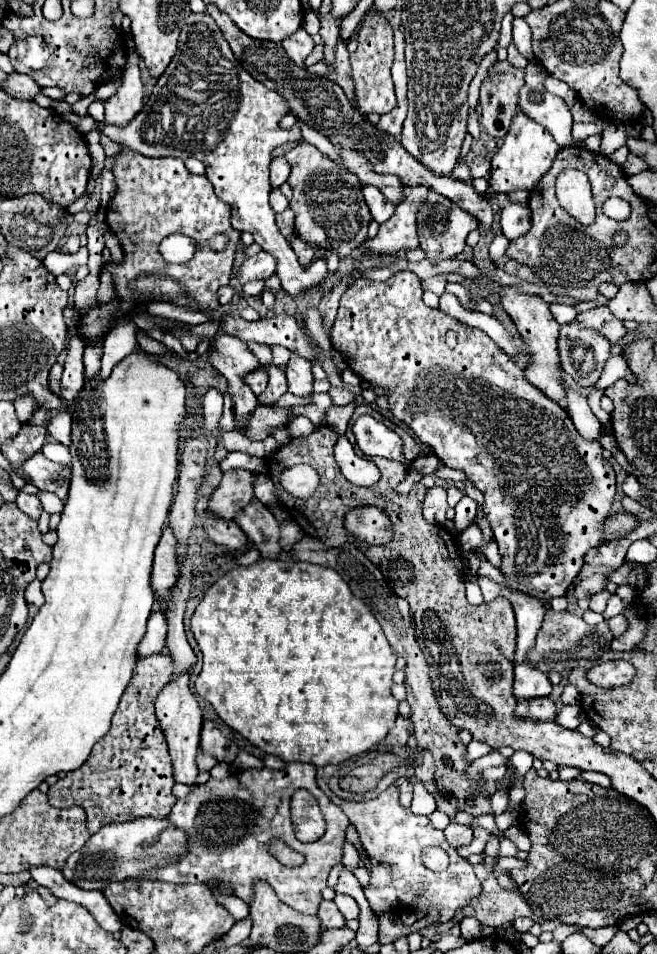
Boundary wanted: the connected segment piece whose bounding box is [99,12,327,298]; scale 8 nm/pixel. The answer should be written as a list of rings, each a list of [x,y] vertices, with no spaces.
[[[205,12],[205,14],[191,14],[179,34],[179,46],[169,62],[167,70],[157,78],[157,84],[153,88],[153,94],[145,102],[143,110],[127,124],[127,126],[111,126],[105,124],[99,130],[105,132],[113,142],[127,146],[143,156],[173,156],[173,158],[197,158],[205,164],[205,176],[215,188],[215,194],[227,202],[233,210],[233,228],[241,232],[251,232],[255,242],[271,252],[275,258],[279,258],[279,266],[275,274],[281,280],[283,290],[291,298],[313,298],[321,294],[321,282],[327,276],[327,262],[325,260],[315,260],[313,268],[301,268],[297,262],[295,252],[291,250],[289,242],[285,236],[279,232],[275,224],[275,212],[269,206],[269,164],[273,160],[273,150],[289,140],[301,138],[299,126],[293,126],[289,130],[279,128],[279,120],[287,114],[287,106],[283,104],[283,98],[275,92],[265,88],[261,82],[257,82],[233,56],[227,40],[223,38],[219,26],[215,20]]]

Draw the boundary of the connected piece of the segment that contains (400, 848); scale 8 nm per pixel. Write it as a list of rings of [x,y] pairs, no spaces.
[[[395,784],[373,800],[353,802],[335,794],[331,794],[331,800],[343,808],[349,822],[361,836],[361,844],[371,864],[371,884],[365,886],[363,892],[377,916],[385,912],[399,914],[403,910],[413,910],[427,918],[431,912],[437,912],[439,916],[435,924],[441,924],[453,920],[457,910],[463,910],[467,904],[471,904],[471,900],[479,898],[481,884],[473,872],[473,866],[461,858],[455,848],[447,848],[451,862],[443,872],[433,872],[423,866],[421,854],[427,846],[447,846],[443,830],[433,828],[429,816],[417,816],[411,812],[411,808],[403,808],[399,804],[399,790]]]

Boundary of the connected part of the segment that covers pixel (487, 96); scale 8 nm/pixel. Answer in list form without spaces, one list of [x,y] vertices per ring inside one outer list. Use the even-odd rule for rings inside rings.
[[[507,60],[505,62],[495,62],[489,68],[489,76],[483,80],[481,84],[481,126],[485,128],[485,132],[493,138],[503,138],[507,134],[507,128],[511,124],[511,118],[515,116],[517,108],[519,108],[519,90],[525,84],[525,70],[523,68],[515,68],[511,66]]]

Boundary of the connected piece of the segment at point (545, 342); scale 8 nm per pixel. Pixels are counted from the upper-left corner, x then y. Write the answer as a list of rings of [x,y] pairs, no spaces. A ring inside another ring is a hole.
[[[503,286],[501,304],[507,310],[507,314],[513,318],[513,322],[517,324],[521,338],[527,342],[527,352],[531,354],[531,360],[525,368],[527,380],[531,380],[531,384],[537,384],[539,390],[543,390],[547,396],[551,396],[557,404],[561,404],[565,408],[567,398],[565,398],[565,390],[563,390],[563,378],[559,374],[559,366],[557,366],[559,364],[557,336],[559,336],[561,326],[549,312],[549,302],[545,302],[541,296],[525,294],[517,286]]]

